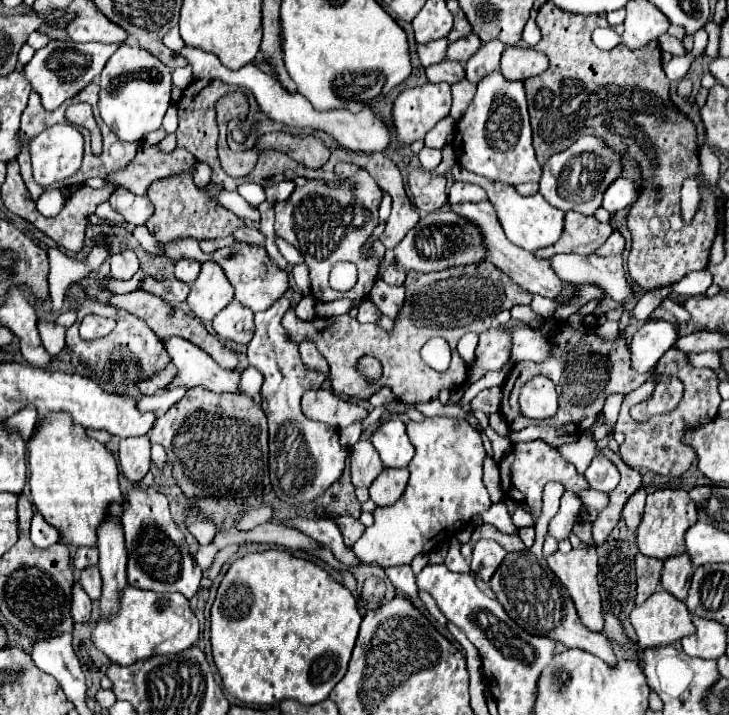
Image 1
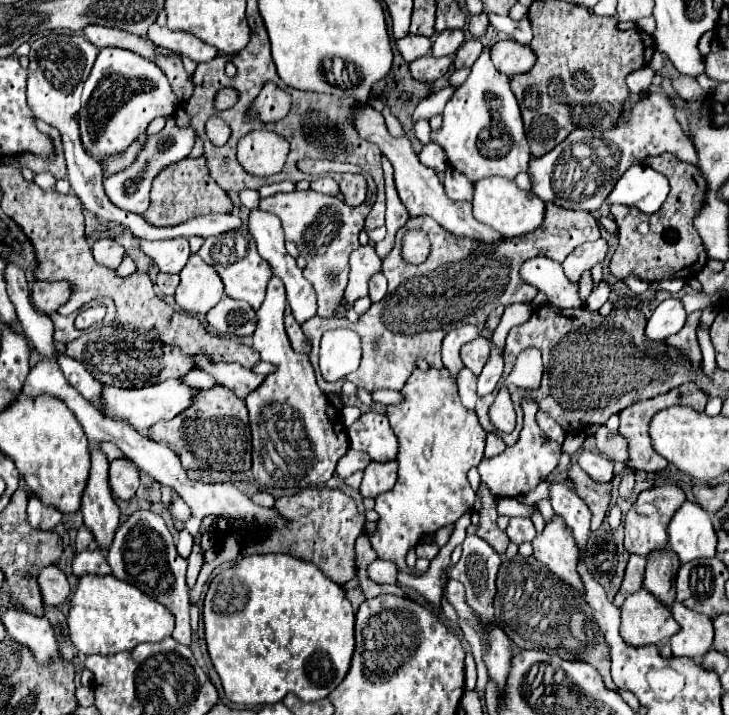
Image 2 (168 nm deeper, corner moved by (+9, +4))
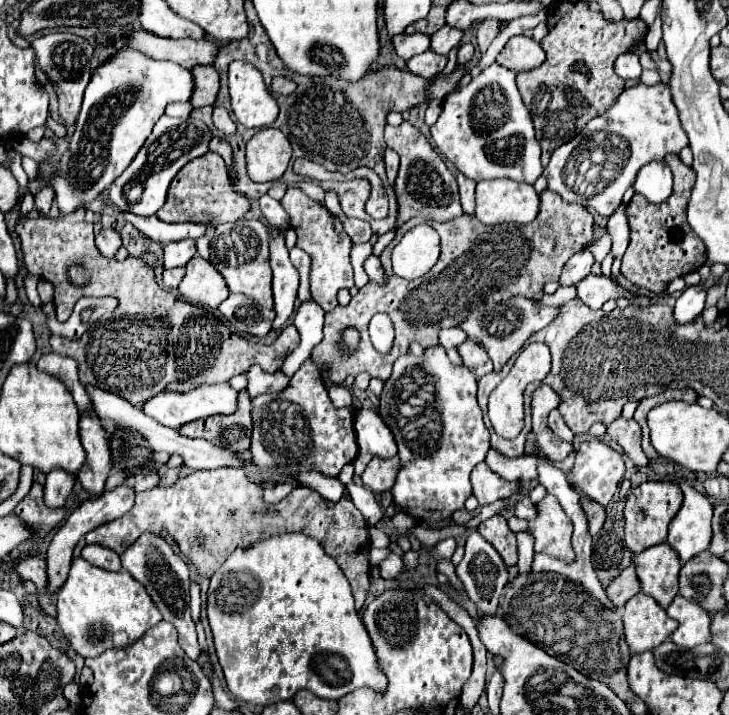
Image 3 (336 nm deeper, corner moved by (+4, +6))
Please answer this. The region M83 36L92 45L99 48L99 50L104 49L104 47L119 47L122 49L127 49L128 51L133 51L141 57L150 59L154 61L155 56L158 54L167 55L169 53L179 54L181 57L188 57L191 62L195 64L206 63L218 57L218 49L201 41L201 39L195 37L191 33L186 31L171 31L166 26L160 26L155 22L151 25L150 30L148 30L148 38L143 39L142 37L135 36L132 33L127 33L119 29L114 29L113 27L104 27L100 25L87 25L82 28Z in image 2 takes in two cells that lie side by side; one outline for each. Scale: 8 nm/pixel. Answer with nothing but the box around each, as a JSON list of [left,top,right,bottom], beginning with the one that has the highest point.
[[148,22,218,64],[82,25,169,61]]

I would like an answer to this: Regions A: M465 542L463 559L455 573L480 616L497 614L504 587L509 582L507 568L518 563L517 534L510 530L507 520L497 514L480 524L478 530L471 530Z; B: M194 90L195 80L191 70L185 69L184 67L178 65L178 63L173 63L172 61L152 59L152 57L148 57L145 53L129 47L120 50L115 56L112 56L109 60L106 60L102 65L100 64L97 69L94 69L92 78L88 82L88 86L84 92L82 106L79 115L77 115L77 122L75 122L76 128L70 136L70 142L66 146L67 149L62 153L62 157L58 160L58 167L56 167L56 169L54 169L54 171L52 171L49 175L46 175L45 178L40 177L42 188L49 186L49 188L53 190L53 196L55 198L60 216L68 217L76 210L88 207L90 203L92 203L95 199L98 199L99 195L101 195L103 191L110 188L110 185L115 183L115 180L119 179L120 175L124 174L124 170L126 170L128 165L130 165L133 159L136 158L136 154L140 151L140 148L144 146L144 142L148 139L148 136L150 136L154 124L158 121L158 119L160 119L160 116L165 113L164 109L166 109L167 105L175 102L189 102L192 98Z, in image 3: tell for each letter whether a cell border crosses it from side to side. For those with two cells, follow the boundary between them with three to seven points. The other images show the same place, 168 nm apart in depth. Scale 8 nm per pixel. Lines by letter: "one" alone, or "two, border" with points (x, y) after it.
A: two, border (478, 530), (479, 534), (497, 552), (507, 567)
B: one

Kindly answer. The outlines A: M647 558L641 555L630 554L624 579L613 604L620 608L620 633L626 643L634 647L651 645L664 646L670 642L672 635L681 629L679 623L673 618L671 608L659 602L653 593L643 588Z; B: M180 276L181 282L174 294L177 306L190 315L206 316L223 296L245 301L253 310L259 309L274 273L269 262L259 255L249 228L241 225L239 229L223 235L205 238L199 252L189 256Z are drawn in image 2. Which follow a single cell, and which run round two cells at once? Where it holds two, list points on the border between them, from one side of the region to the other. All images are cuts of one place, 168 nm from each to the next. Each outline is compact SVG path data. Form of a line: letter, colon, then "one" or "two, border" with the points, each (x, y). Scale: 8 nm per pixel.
A: two, border (642, 588), (633, 592), (619, 607)
B: two, border (197, 254), (222, 280), (226, 295)

